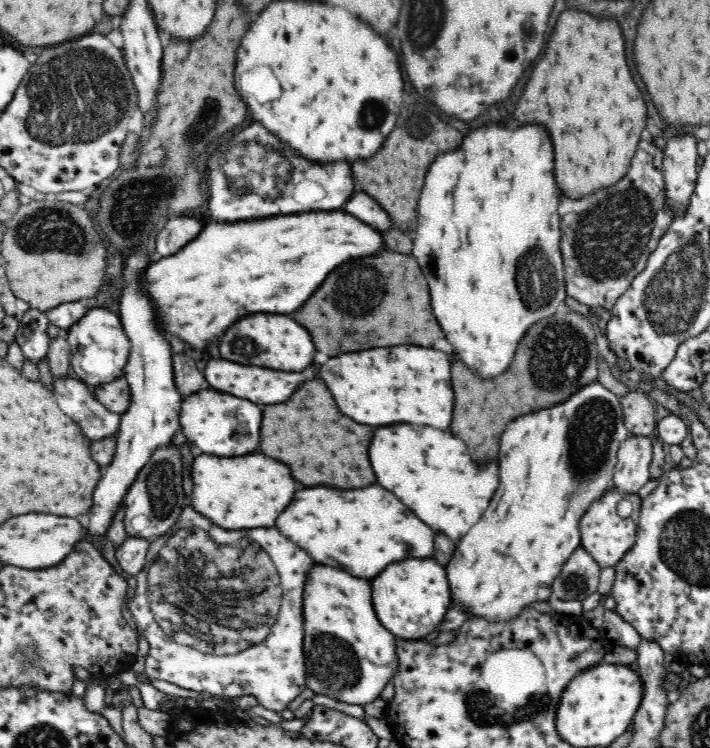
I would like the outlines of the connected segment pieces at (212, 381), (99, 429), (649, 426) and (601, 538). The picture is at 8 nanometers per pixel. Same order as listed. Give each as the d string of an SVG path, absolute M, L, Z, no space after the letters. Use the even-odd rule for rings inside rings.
M210 360L206 364L206 368L204 368L204 376L206 376L206 382L214 390L228 392L228 394L238 396L238 398L246 398L246 400L250 400L254 404L278 404L278 402L284 402L294 394L294 390L302 382L306 382L302 378L302 374L298 374L298 372L276 372L276 370L268 370L268 368L242 366L242 364L230 362L230 360Z
M72 374L55 377L54 396L60 406L82 430L90 442L117 434L121 414L110 412L94 397L93 388Z
M630 391L620 397L620 400L623 419L631 435L648 436L651 440L655 436L654 430L656 430L658 419L654 418L657 413L646 394L640 391Z
M611 489L598 499L590 504L590 508L584 513L584 516L579 522L579 531L581 534L581 547L594 558L598 566L608 568L608 566L616 566L622 556L632 548L636 542L638 522L640 520L641 499L636 493L626 494L619 490ZM620 500L630 500L632 502L633 510L630 516L623 518L618 515L616 506Z

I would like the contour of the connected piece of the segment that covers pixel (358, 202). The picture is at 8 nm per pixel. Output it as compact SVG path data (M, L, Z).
M356 192L346 204L344 204L344 210L352 216L356 216L358 220L370 224L372 228L378 228L378 230L390 230L396 229L394 222L390 220L390 217L381 204L376 204L376 200L372 200L368 194L364 192Z

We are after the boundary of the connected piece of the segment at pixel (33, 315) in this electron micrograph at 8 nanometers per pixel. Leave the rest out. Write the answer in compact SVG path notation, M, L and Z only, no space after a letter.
M30 308L22 316L15 342L20 345L23 355L32 364L38 364L41 358L46 359L48 344L51 338L48 337L48 317L41 310Z

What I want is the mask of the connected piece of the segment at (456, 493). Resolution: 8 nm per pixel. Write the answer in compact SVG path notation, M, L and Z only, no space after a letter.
M400 422L386 428L378 428L370 444L370 462L380 486L394 492L434 532L444 532L452 540L460 540L478 522L478 518L484 514L490 498L494 496L498 488L499 461L498 464L494 460L486 466L476 466L470 454L466 452L466 446L462 440L438 428L428 428L420 424Z

